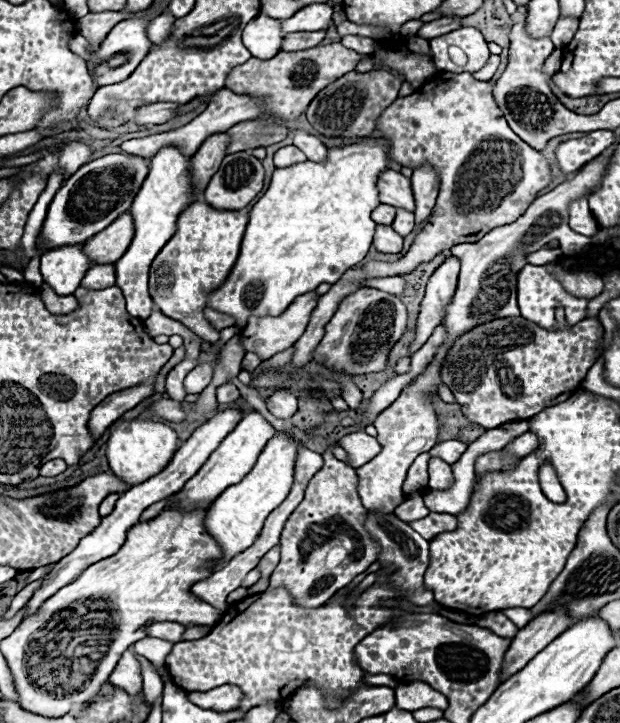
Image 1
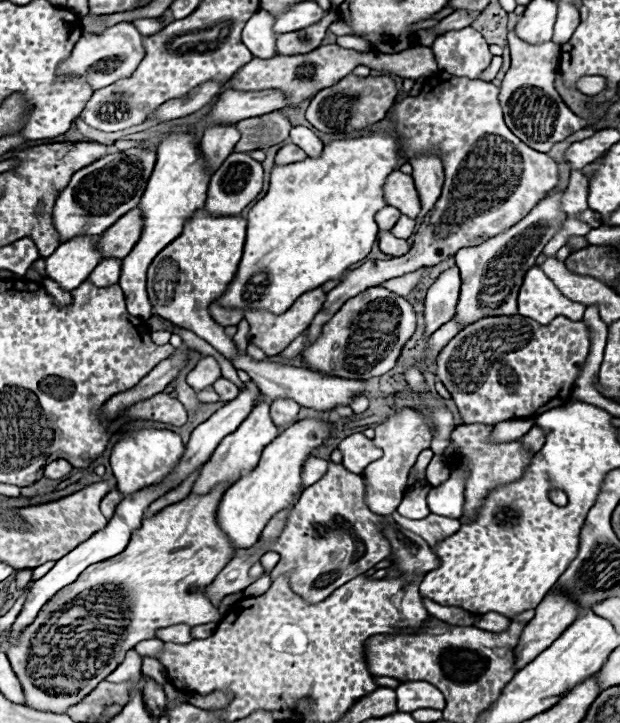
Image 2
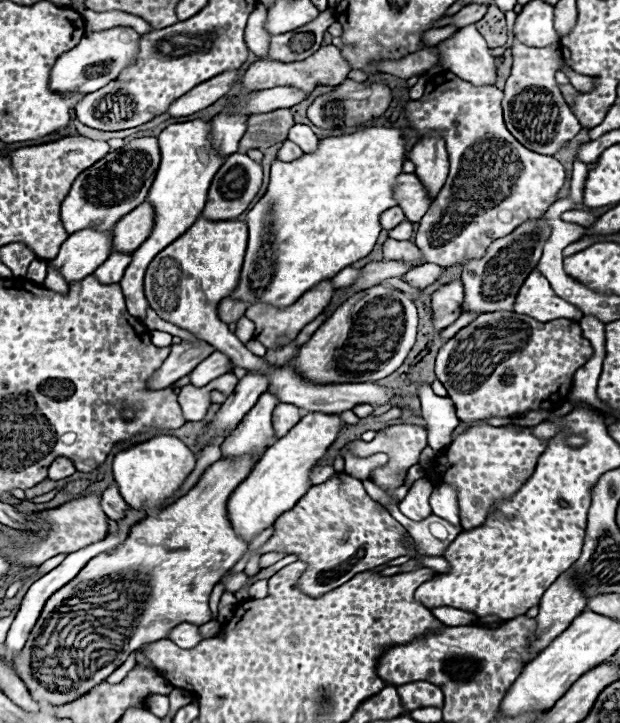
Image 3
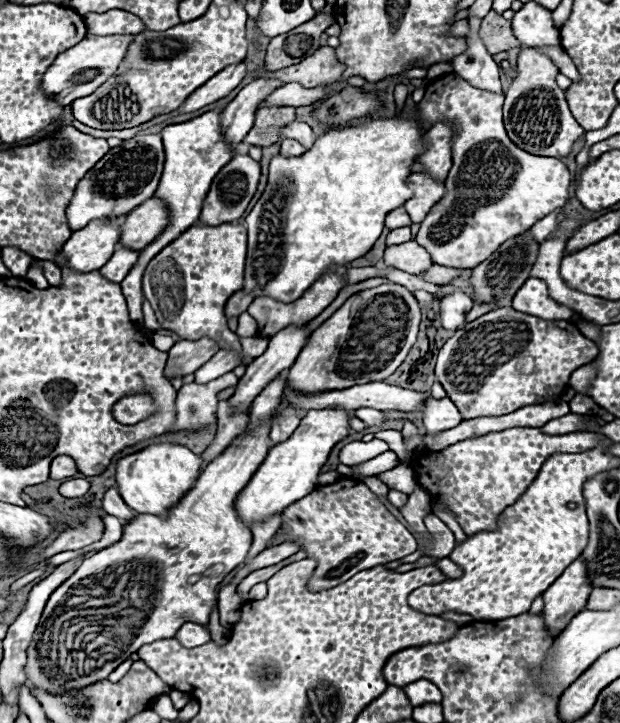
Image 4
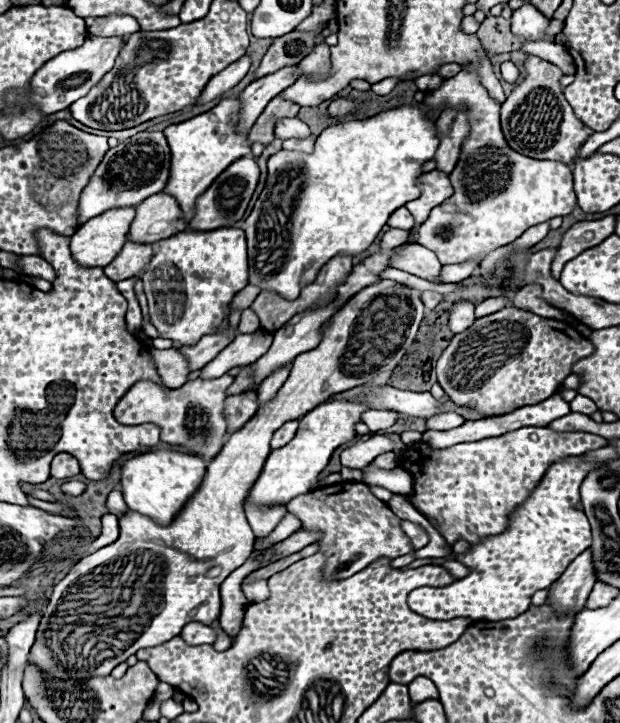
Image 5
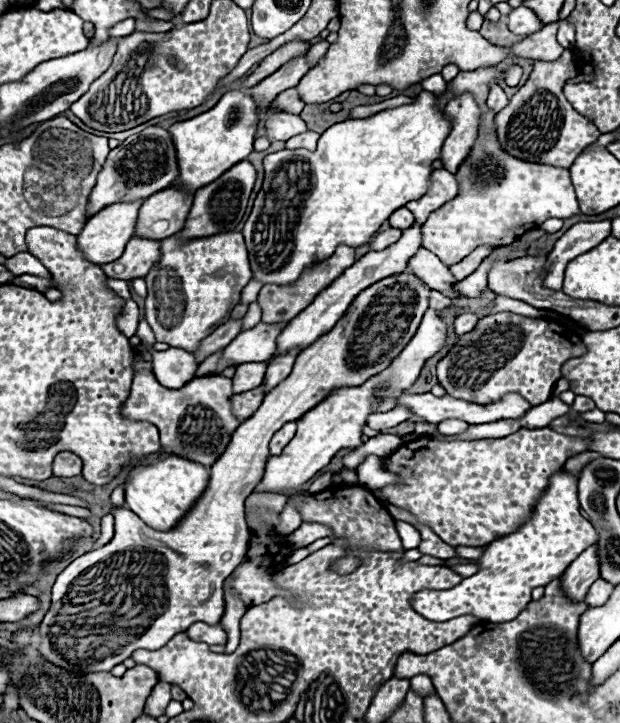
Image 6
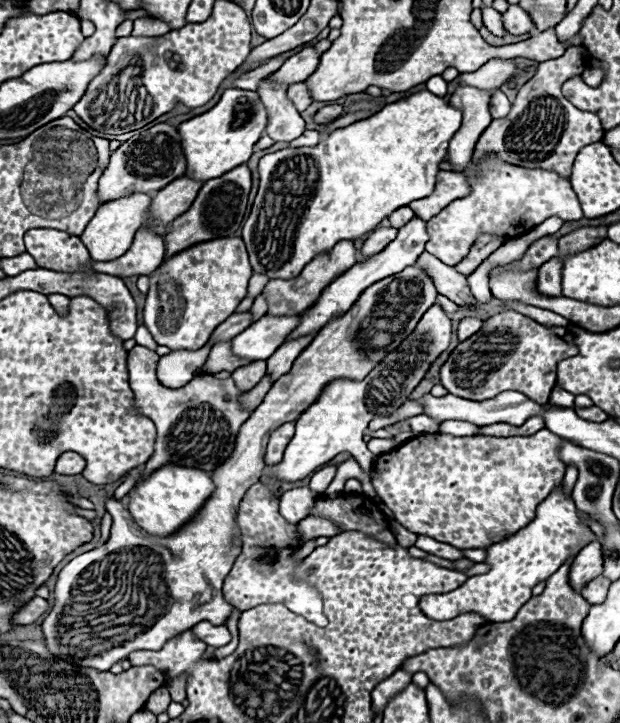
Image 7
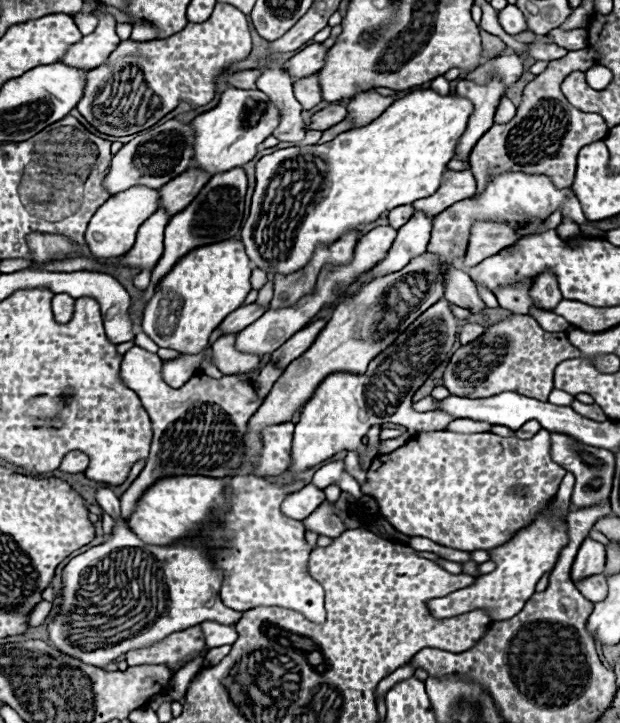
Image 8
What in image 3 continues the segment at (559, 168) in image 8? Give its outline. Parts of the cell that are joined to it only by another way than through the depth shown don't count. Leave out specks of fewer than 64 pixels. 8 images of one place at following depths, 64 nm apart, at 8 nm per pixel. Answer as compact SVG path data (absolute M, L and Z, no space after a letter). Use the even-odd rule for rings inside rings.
M518 40L512 42L512 72L504 86L504 120L506 128L524 144L540 154L554 154L558 152L568 140L572 140L580 130L582 124L572 114L568 104L564 102L554 74L560 70L560 54L558 44L550 44L544 48L532 48Z

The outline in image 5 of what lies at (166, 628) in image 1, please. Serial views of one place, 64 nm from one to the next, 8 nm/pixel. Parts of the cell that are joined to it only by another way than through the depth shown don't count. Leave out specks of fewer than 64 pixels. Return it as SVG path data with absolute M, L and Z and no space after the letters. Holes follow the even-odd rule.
M188 622L188 624L182 628L180 636L182 636L184 642L190 644L190 646L214 644L214 640L216 640L214 630L212 630L210 626L206 626L206 624L200 624L200 622Z

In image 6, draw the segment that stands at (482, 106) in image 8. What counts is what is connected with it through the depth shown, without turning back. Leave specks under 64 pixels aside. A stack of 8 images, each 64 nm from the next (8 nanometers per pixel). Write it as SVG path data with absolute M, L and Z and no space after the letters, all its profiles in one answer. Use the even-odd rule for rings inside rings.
M462 94L448 102L448 106L444 108L444 116L452 120L452 132L444 140L440 160L448 172L456 172L458 166L464 162L464 156L468 156L470 146L476 138L480 108L472 100L472 96Z

